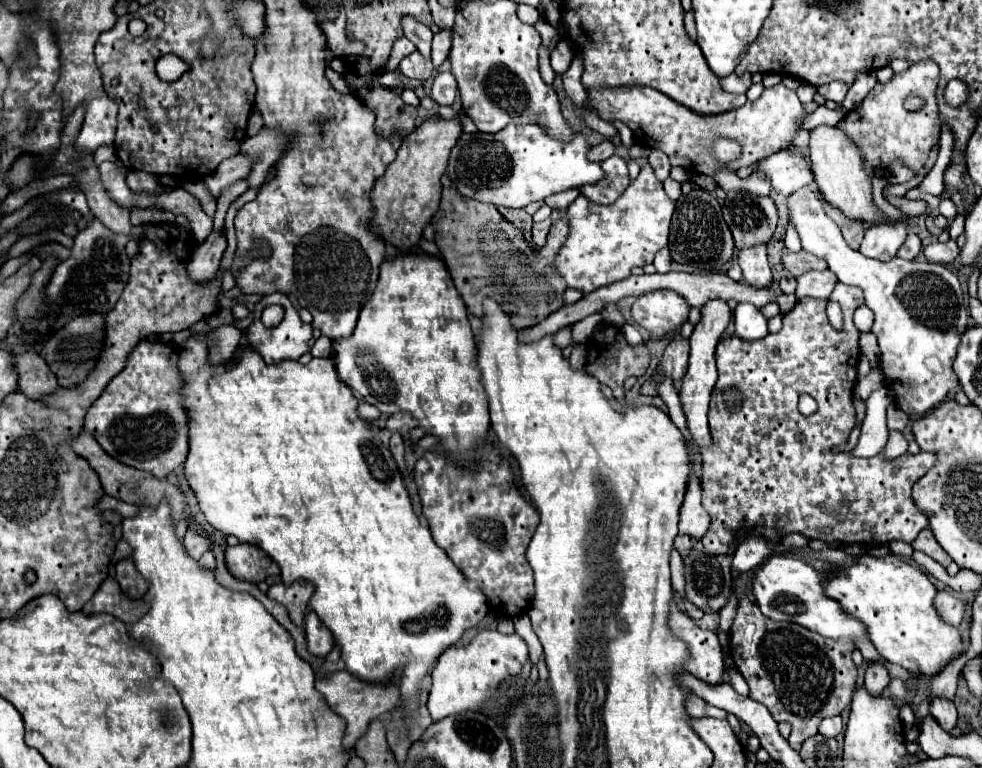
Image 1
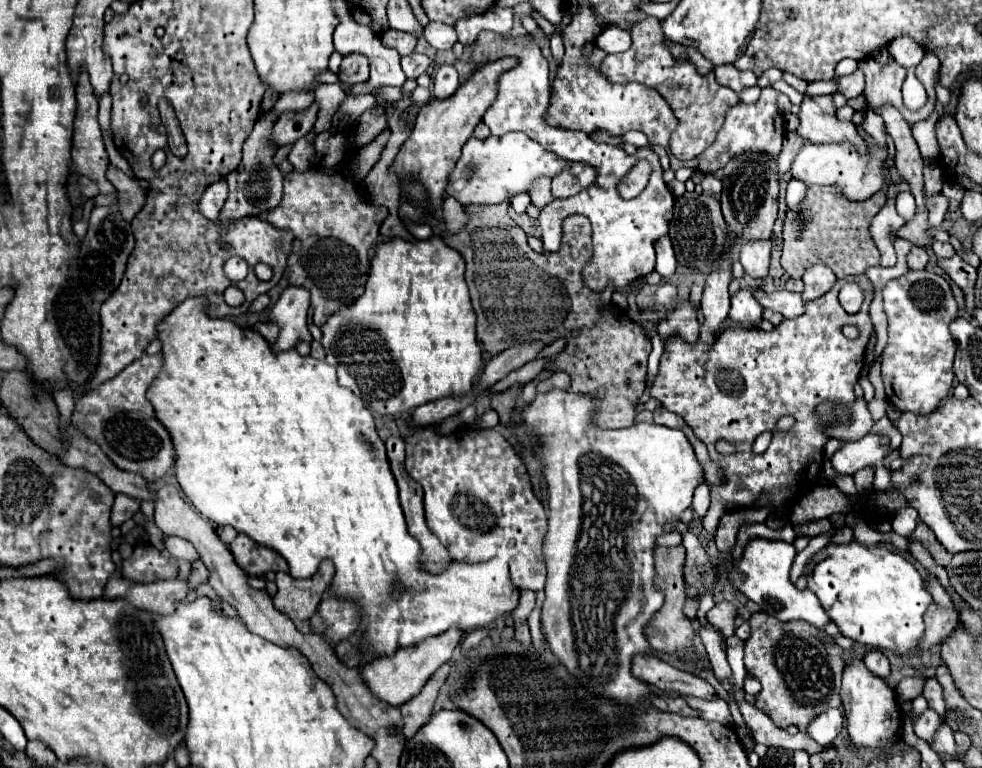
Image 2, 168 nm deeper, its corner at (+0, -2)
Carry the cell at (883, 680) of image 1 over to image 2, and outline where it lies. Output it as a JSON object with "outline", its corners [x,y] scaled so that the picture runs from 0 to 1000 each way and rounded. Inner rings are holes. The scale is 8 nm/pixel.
{"outline":[[[892,845],[884,848],[884,850],[880,853],[880,863],[882,863],[882,868],[884,868],[890,879],[894,879],[894,882],[898,882],[898,884],[902,884],[904,876],[906,876],[904,855],[902,855],[898,848],[892,848]]]}

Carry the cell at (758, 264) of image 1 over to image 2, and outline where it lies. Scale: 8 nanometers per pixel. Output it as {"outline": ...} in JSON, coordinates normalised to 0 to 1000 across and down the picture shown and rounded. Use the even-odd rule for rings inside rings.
{"outline":[[[760,314],[754,324],[754,342],[758,345],[760,355],[768,363],[778,363],[782,358],[784,345],[784,314]]]}

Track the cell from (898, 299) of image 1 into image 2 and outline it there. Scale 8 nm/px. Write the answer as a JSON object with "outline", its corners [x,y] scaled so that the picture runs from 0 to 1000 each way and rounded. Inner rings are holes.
{"outline":[[[925,353],[921,361],[906,366],[898,376],[898,387],[900,387],[900,405],[904,410],[904,449],[898,460],[898,493],[902,501],[902,517],[916,535],[945,540],[953,535],[957,525],[965,517],[971,496],[969,470],[974,460],[974,447],[965,431],[965,421],[976,413],[976,400],[969,387],[967,371],[953,355]]]}

